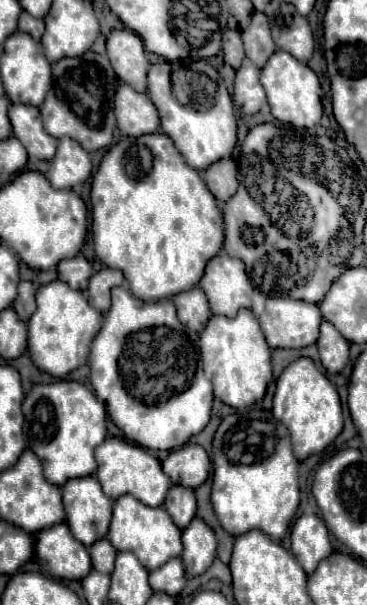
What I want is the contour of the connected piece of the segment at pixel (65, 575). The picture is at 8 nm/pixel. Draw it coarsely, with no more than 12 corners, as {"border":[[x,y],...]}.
{"border":[[65,522],[39,532],[35,552],[55,578],[91,572]]}

